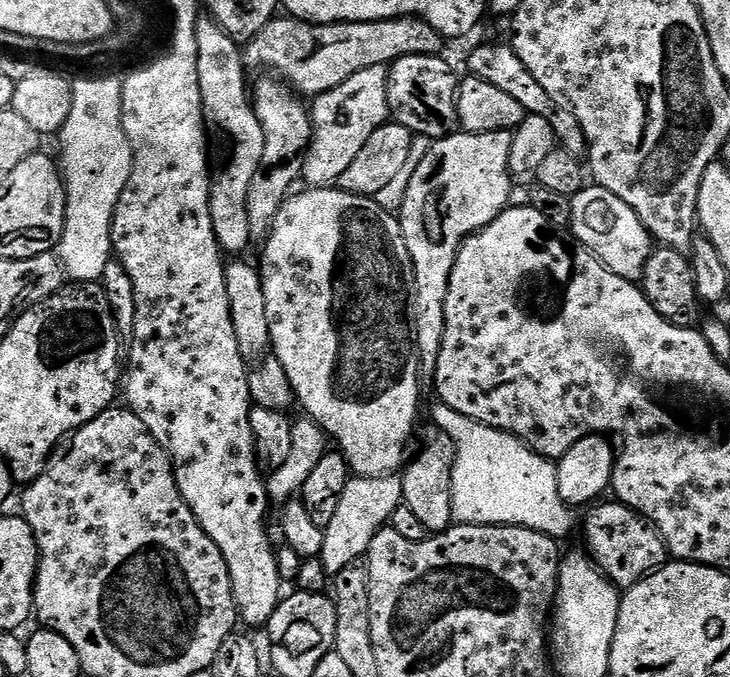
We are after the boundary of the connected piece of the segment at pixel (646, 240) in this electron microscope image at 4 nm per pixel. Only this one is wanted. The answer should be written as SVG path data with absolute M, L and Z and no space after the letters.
M585 186L578 195L571 197L572 223L570 232L597 260L601 260L618 278L640 282L644 279L644 267L654 251L654 241L646 226L610 190L599 186Z

